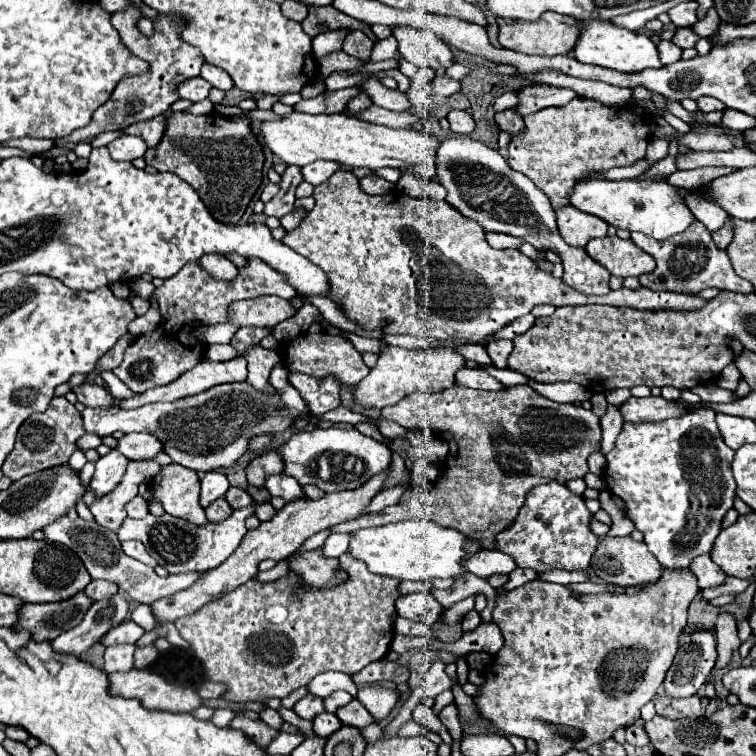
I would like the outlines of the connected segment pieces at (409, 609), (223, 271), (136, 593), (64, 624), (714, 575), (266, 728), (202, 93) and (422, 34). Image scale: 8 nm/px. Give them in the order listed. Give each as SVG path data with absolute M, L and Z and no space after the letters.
M410 593L410 595L402 595L396 601L396 611L400 617L434 625L440 617L442 605L434 599L432 593Z
M208 253L206 257L200 259L200 265L214 277L214 279L222 279L222 281L230 281L236 277L236 267L232 261L228 261L222 255L216 253Z
M60 517L58 521L46 525L46 529L42 529L44 539L50 543L62 543L66 547L70 547L84 563L84 567L88 569L92 579L106 579L112 581L120 587L120 591L128 593L134 601L138 603L154 603L166 595L172 595L176 591L182 591L186 587L190 587L202 573L186 573L186 575L168 575L166 579L158 577L154 573L152 567L146 567L138 561L134 561L132 557L126 557L120 549L120 541L116 537L114 531L102 529L96 521L84 521L84 519L68 519L68 517Z
M84 591L58 603L36 603L36 605L26 603L20 609L22 615L14 627L28 629L34 641L44 641L44 639L52 641L62 631L68 631L74 625L78 625L92 603L94 601Z
M700 555L692 561L690 571L694 573L694 577L698 579L698 587L706 589L706 587L718 587L724 583L726 575L724 571L708 557L708 555Z
M236 715L236 719L232 721L234 729L242 729L254 743L258 743L260 747L266 747L270 745L270 741L278 735L276 729L272 729L270 725L266 725L264 721L260 719L250 719L250 717L244 717L244 715Z
M194 77L194 79L184 81L182 85L178 85L178 95L180 95L182 99L190 99L190 101L196 103L196 101L206 99L208 93L210 93L210 89L212 89L212 85L210 85L206 79Z
M398 25L398 29L392 29L392 37L398 41L398 51L408 63L418 67L430 65L432 69L452 65L450 47L428 29L410 29Z

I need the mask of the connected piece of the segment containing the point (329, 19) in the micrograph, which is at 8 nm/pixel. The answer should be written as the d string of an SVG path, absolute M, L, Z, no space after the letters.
M332 5L328 7L308 7L308 17L302 21L302 27L304 31L310 35L310 37L316 37L318 33L322 33L324 29L326 31L334 31L334 29L342 29L342 27L352 27L352 29L360 29L362 21L358 23L356 19L352 17L346 17L338 11L332 9Z

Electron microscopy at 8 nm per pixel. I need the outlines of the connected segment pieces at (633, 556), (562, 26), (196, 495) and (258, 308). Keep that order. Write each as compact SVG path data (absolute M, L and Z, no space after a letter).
M604 537L598 543L598 549L594 551L590 567L604 583L614 583L618 587L650 585L662 575L662 567L658 565L656 557L646 549L646 545L630 537Z
M542 13L538 21L498 21L500 23L500 35L498 41L504 49L512 49L526 55L566 55L574 49L578 33L580 33L580 21L574 21L574 17L562 17L560 13Z
M166 465L160 475L150 483L156 499L164 505L166 513L182 517L194 525L206 525L208 519L200 507L200 479L198 473L182 465Z
M258 297L252 301L240 301L230 307L230 323L244 327L276 327L278 323L290 319L296 313L296 307L288 299L278 297Z

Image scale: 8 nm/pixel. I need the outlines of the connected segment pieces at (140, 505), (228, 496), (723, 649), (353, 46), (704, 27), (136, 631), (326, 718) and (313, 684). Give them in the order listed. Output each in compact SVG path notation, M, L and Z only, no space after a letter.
M134 497L132 501L126 503L126 513L130 517L146 517L148 515L148 507L146 507L146 501L142 497Z
M230 487L230 489L224 493L224 499L228 501L228 505L230 505L232 509L236 509L236 507L246 507L246 505L250 505L250 501L252 501L252 497L250 497L246 491L238 489L238 487Z
M722 613L718 617L716 623L716 637L718 637L718 661L712 673L724 669L730 663L732 651L740 647L740 639L738 639L738 631L736 631L736 621L732 615Z
M352 31L342 45L342 51L360 59L360 61L370 61L370 51L372 51L374 41L370 41L362 31Z
M714 5L710 8L710 11L706 13L706 17L702 21L698 21L692 29L696 31L700 37L712 37L712 35L718 35L718 14L714 8Z
M124 621L124 623L120 623L118 627L110 629L110 631L100 639L100 643L102 643L104 647L118 645L118 643L136 643L142 635L144 635L144 629L142 629L142 627L138 627L134 621Z
M320 713L318 717L314 717L314 733L316 737L330 737L332 733L336 733L342 727L342 723L338 721L338 717L334 713Z
M328 671L328 673L322 673L318 677L314 677L308 685L306 685L308 693L312 693L314 697L328 697L330 693L338 691L338 689L344 689L356 697L356 685L352 683L350 675L346 673L336 673L336 671Z

